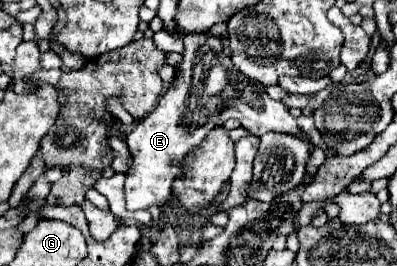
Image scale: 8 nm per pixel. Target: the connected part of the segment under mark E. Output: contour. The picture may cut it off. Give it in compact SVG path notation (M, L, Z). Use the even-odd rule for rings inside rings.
M190 32L184 34L182 40L182 62L176 66L172 84L158 106L126 136L126 144L134 156L124 186L128 210L146 210L148 206L162 206L168 202L172 182L182 174L186 152L198 146L212 128L222 126L222 122L230 118L238 118L254 136L280 132L310 142L282 102L272 100L264 92L264 86L242 76L234 68L232 60L224 56L224 46L218 36L212 36L210 32Z

